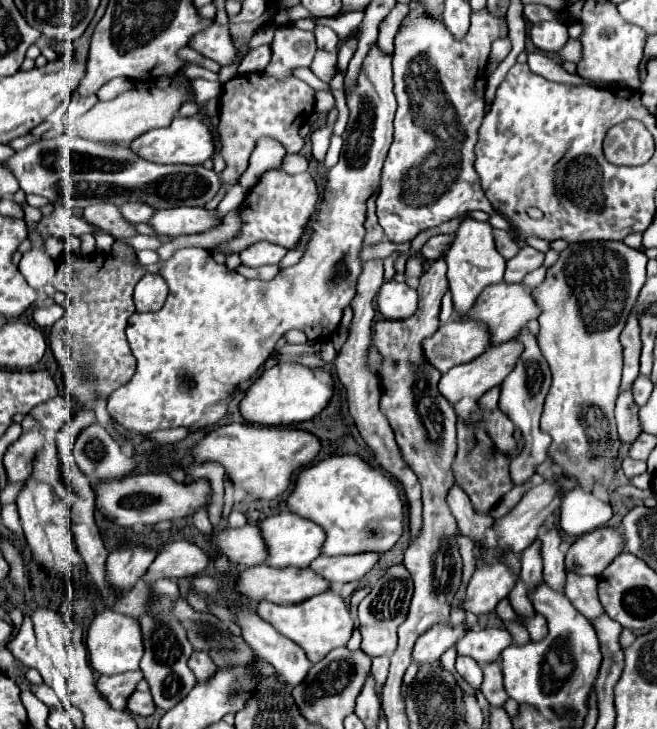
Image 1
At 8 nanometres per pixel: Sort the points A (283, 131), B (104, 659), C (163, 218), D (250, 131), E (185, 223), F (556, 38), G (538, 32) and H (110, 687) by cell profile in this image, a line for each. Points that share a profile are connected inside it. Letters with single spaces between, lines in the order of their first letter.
A D
B
C E
F G
H

